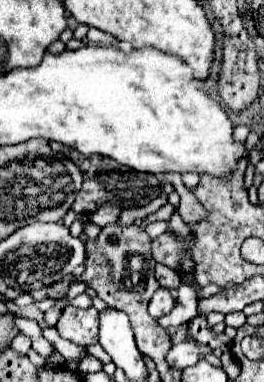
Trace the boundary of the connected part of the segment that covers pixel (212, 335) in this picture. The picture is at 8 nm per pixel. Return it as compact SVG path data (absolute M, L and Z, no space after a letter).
M199 313L195 319L189 321L189 337L193 341L197 341L199 345L203 347L209 347L209 349L227 349L229 345L229 337L225 333L217 335L209 325L207 325L207 315Z

